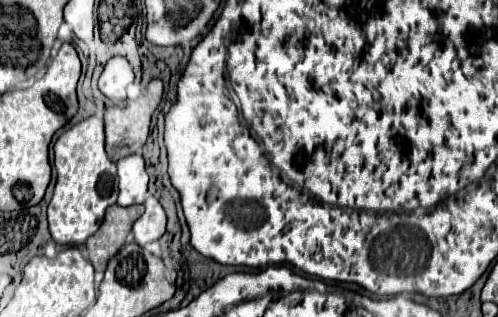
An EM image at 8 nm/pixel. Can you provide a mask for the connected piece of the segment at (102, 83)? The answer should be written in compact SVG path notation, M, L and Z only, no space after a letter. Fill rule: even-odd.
M112 57L98 81L100 91L112 99L112 101L124 101L126 99L126 87L134 81L134 73L130 63L124 57Z

